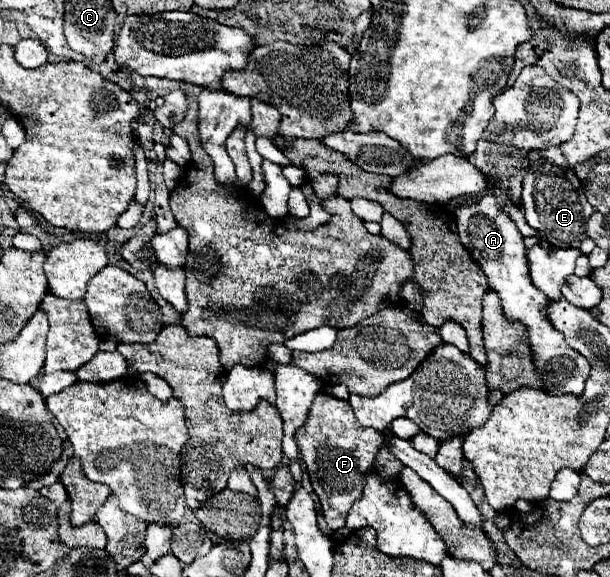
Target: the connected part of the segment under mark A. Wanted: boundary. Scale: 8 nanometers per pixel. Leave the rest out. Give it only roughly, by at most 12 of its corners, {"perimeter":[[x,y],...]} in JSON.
{"perimeter":[[495,197],[455,209],[459,241],[525,325],[553,395],[579,397],[591,363],[545,317],[527,249]]}

